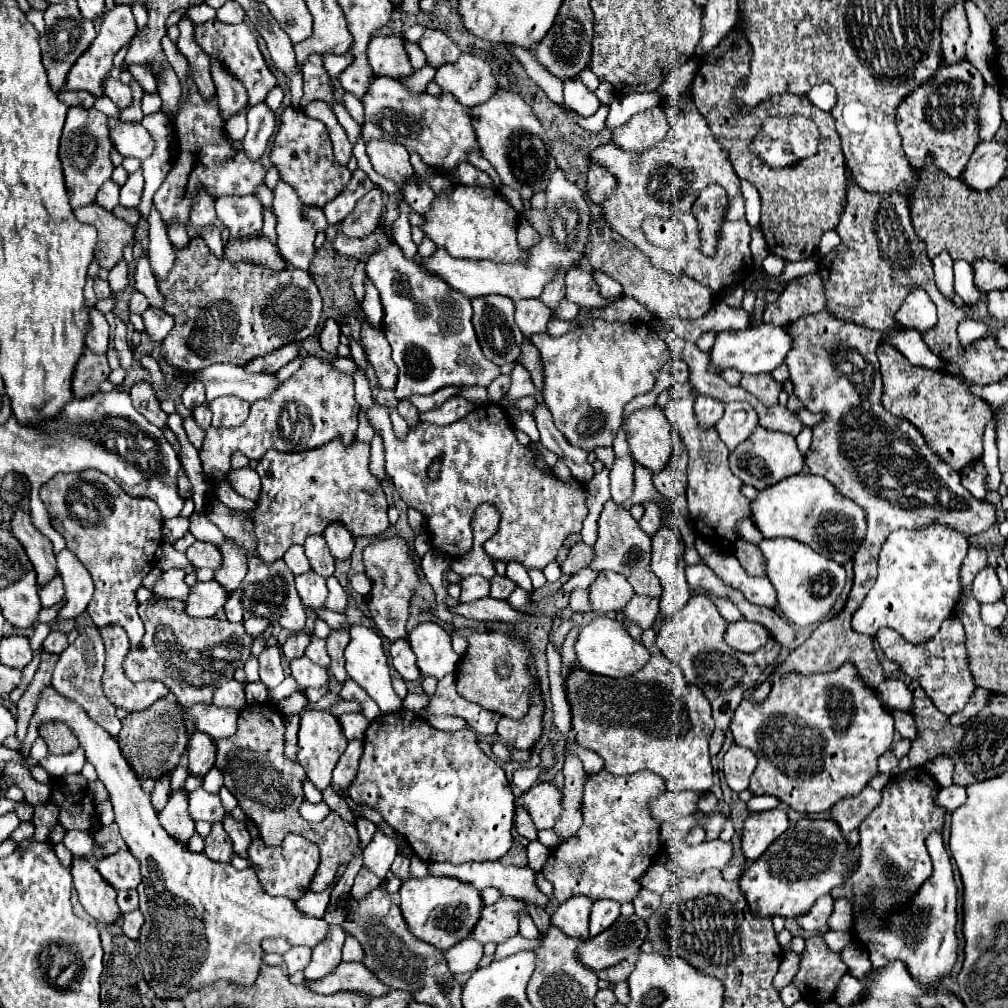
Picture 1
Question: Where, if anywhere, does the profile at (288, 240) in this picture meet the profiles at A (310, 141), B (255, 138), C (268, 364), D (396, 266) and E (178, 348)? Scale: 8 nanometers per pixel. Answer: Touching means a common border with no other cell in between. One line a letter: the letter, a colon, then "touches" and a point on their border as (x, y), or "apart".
A: touches (294, 190)
B: apart
C: apart
D: apart
E: touches (298, 267)

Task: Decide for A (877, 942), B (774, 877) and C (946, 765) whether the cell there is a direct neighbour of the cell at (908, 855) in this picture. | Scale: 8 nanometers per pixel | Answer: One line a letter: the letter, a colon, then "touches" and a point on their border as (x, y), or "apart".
A: touches (931, 864)
B: touches (845, 881)
C: touches (932, 775)

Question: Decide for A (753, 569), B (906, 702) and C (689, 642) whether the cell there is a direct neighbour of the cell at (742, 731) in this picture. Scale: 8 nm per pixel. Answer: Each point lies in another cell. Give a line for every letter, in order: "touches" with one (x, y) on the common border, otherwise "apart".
A: apart
B: touches (881, 701)
C: touches (734, 712)

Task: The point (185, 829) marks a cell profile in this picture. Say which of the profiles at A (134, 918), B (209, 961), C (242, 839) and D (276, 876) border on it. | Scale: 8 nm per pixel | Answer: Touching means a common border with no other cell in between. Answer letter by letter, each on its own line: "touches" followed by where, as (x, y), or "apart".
A: apart
B: touches (168, 832)
C: apart
D: apart

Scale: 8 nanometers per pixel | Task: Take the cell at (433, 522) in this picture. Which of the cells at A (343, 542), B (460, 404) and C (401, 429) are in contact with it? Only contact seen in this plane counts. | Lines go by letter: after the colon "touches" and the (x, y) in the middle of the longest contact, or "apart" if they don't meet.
A: apart
B: touches (453, 421)
C: touches (394, 432)

